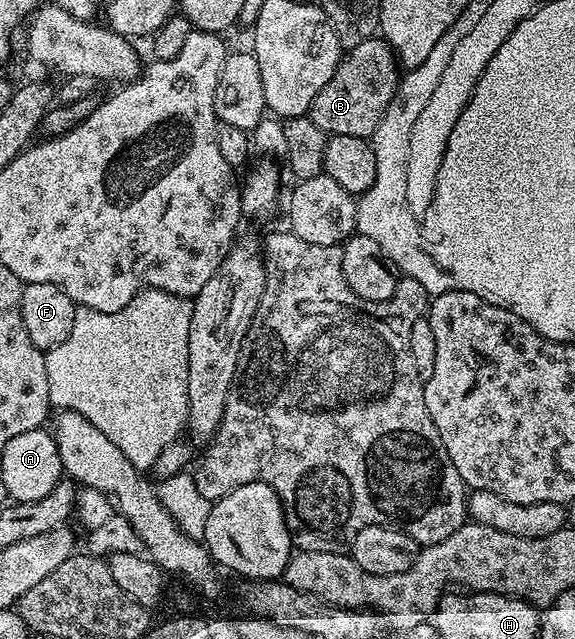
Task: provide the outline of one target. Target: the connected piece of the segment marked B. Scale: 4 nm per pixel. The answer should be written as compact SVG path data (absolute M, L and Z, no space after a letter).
M375 37L360 41L360 45L349 48L339 58L332 81L316 93L308 117L320 125L327 136L343 135L369 140L376 125L380 125L380 117L384 117L384 109L388 109L388 101L392 101L396 93L399 78L400 64L385 39Z

